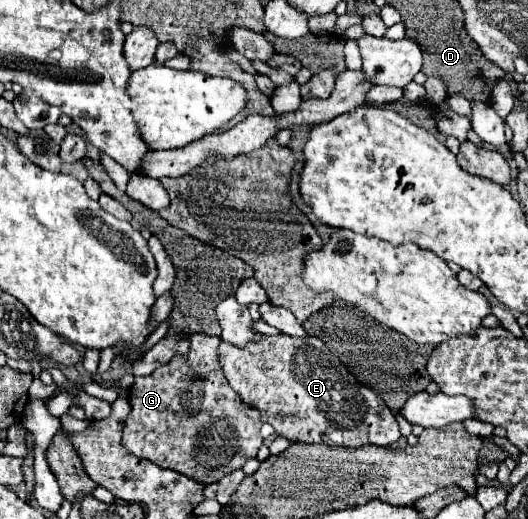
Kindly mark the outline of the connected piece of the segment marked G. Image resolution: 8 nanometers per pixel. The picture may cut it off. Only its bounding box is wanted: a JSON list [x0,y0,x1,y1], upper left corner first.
[123,333,263,485]

